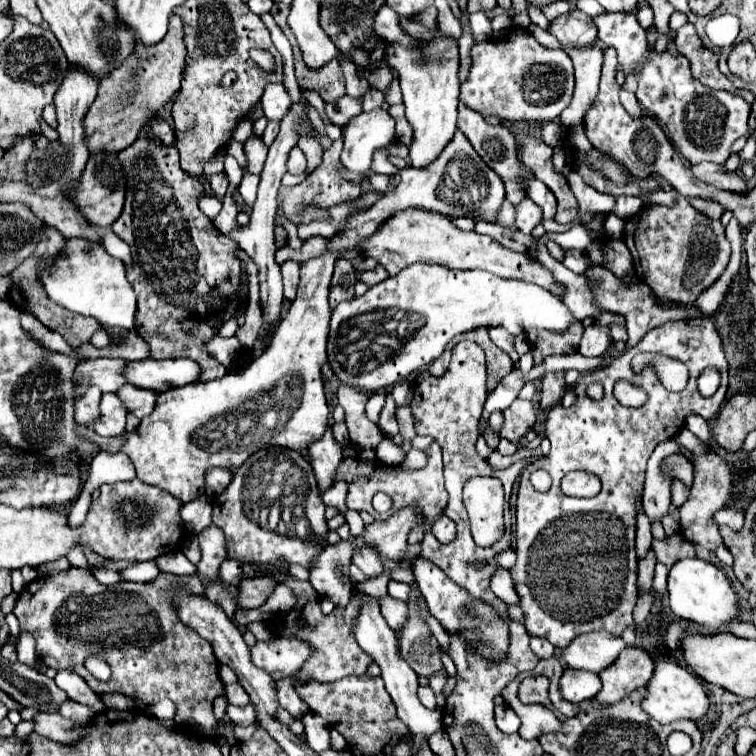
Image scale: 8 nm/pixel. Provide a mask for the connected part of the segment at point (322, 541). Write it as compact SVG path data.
M289 448L255 452L235 470L229 486L215 500L219 502L219 516L213 516L213 524L225 534L227 558L249 564L285 560L309 568L313 556L329 546L325 504L311 464L299 452Z

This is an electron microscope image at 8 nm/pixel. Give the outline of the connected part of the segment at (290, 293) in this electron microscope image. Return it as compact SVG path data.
M287 260L281 266L283 272L283 284L285 284L285 298L293 300L297 294L297 282L299 282L299 264L295 260Z

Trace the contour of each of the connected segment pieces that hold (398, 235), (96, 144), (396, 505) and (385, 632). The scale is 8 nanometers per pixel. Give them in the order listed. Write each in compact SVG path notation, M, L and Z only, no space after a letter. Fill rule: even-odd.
M409 208L405 212L397 212L397 216L393 216L393 220L385 220L385 224L373 236L361 240L357 244L357 250L361 252L361 256L369 256L377 264L381 264L389 272L389 276L395 276L409 264L417 264L417 262L439 264L455 270L485 270L501 278L517 278L517 280L533 282L557 296L565 294L565 286L559 284L543 264L531 260L529 254L513 252L501 246L491 236L483 236L477 232L463 232L455 228L447 216L423 208Z
M173 14L169 18L169 32L159 44L145 48L145 52L133 52L133 56L129 56L117 70L101 76L99 94L83 116L83 130L91 154L117 154L131 146L139 138L141 130L151 122L153 114L163 110L179 92L187 58L183 36L183 20ZM131 70L137 72L135 80L129 76Z
M431 444L427 450L429 454L429 464L423 470L383 470L385 464L371 462L371 464L361 464L355 458L345 458L341 460L337 468L337 480L347 480L349 482L349 494L347 494L347 508L357 508L357 510L367 510L369 514L377 514L371 506L371 500L377 492L387 492L393 498L393 512L407 508L407 506L419 506L419 510L427 516L429 522L433 522L437 516L443 514L445 504L449 502L447 490L443 486L443 458L441 458L441 448L437 444Z
M351 582L353 586L353 596L359 598L361 602L361 608L359 608L359 614L355 618L355 624L353 624L353 636L359 644L359 648L381 668L381 678L385 682L385 688L389 692L389 696L393 698L395 706L397 706L397 716L409 726L409 730L413 732L413 744L411 744L411 754L415 754L421 744L437 730L443 728L443 712L439 708L425 708L419 698L417 698L417 688L419 688L419 680L417 680L417 674L413 672L413 668L409 664L405 664L405 660L401 660L401 654L397 652L397 636L395 632L389 628L389 624L385 624L385 618L381 616L381 604L379 604L379 598L373 598L365 592L359 592L355 586L355 582Z

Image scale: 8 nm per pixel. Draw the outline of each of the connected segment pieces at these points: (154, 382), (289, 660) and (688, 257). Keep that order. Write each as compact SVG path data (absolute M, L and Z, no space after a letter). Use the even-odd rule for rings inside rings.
M171 358L171 360L133 360L123 368L123 376L129 384L137 384L145 390L165 392L175 386L185 386L195 382L199 376L199 366L187 358Z
M273 638L267 642L257 642L249 650L251 662L257 668L269 672L273 680L295 674L311 654L309 644L297 638Z
M685 196L677 198L673 208L659 206L657 208L643 208L637 216L625 222L623 242L629 246L633 256L633 270L635 276L653 288L653 292L663 300L679 300L679 302L693 302L705 288L709 288L725 270L729 262L729 242L725 238L725 228L719 220L709 220L707 216L699 214Z

